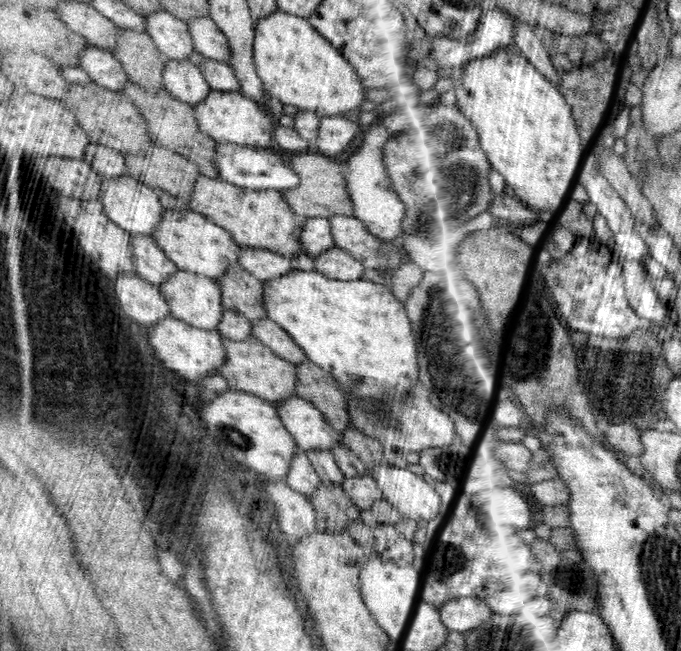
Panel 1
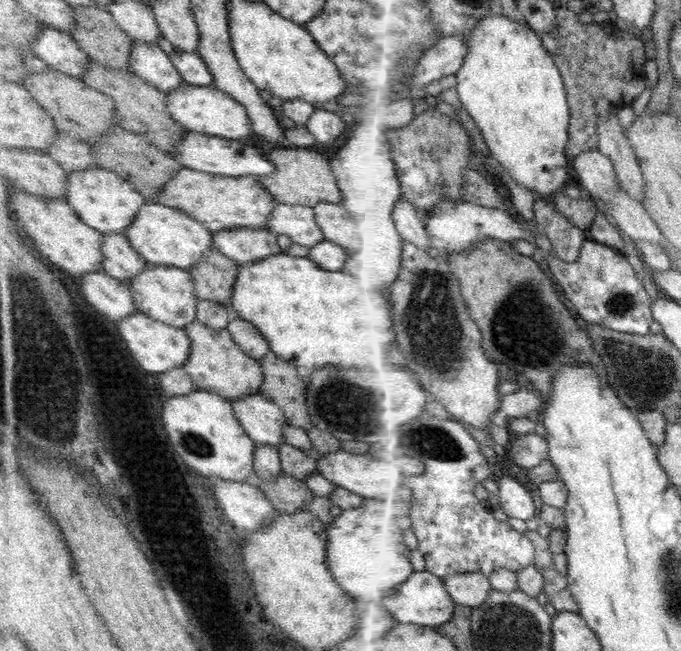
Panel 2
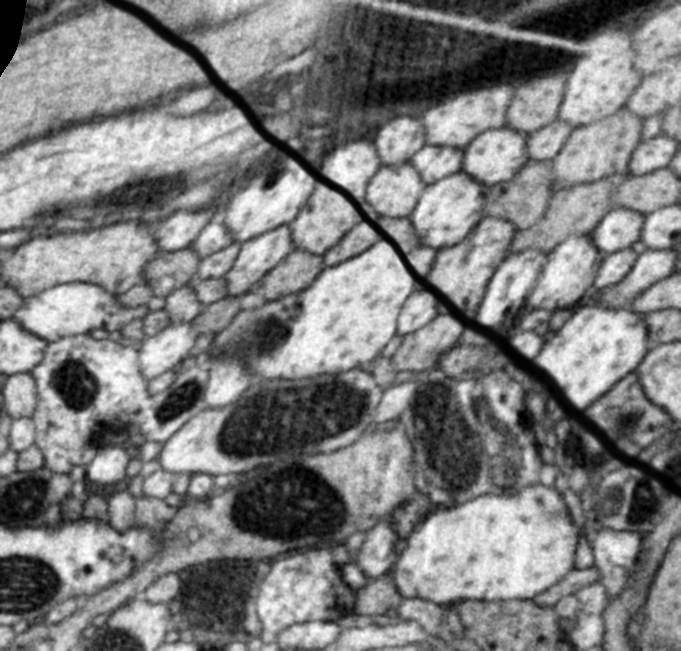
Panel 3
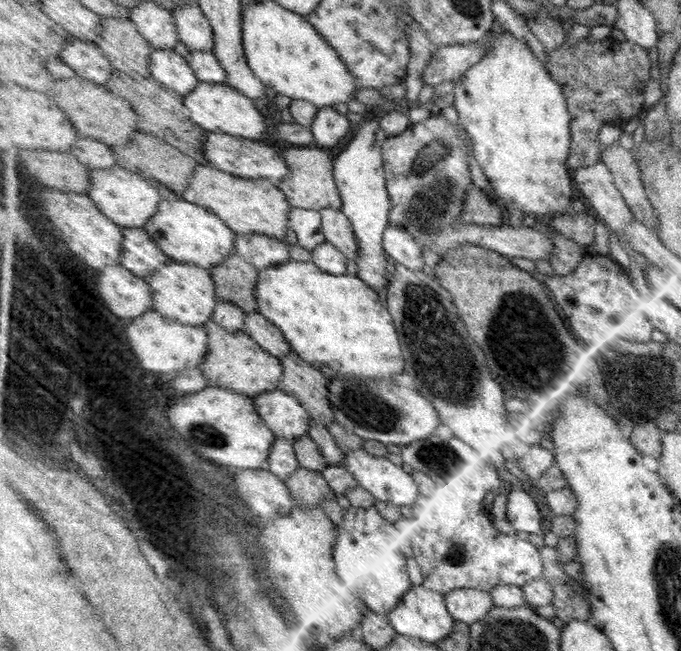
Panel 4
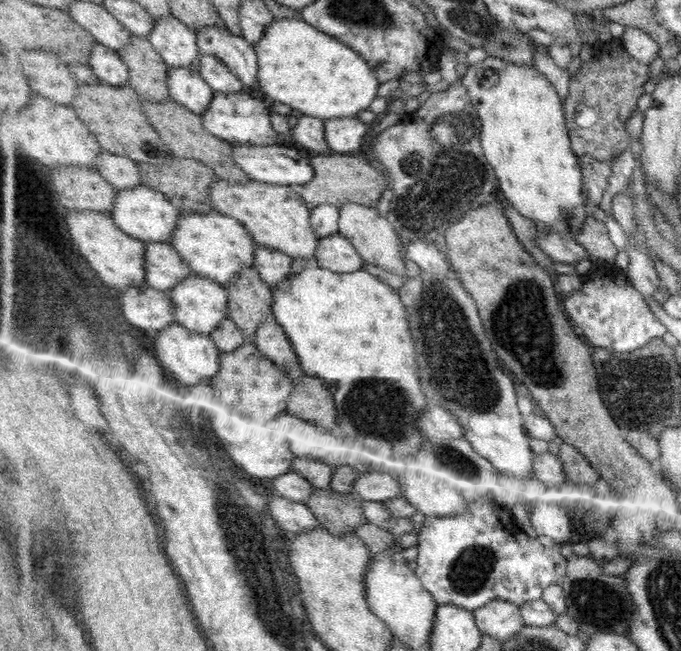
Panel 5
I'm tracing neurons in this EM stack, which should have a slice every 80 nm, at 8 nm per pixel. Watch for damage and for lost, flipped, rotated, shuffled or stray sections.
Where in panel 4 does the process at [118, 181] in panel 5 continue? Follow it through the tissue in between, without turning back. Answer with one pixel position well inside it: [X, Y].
[97, 155]

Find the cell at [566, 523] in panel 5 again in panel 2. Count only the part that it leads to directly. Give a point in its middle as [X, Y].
[516, 503]

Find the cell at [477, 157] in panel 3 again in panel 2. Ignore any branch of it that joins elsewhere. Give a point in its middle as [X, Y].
[104, 200]

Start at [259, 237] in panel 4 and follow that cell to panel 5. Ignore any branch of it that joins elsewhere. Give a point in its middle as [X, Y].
[274, 266]

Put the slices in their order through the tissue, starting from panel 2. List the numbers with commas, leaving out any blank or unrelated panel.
2, 4, 1, 3, 5

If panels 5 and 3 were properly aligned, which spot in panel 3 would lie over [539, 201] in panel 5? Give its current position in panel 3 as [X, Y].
[420, 553]

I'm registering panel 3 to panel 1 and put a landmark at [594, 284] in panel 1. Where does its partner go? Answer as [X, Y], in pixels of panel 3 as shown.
[313, 593]

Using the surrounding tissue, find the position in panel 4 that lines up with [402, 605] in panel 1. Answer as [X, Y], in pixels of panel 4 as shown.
[384, 582]

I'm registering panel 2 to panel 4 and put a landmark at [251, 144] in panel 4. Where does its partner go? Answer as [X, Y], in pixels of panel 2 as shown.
[243, 147]

